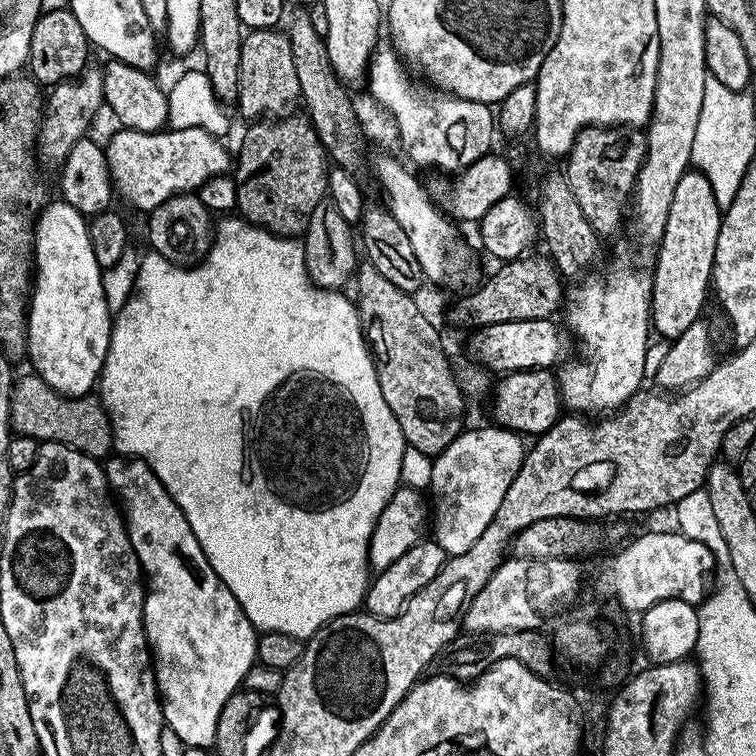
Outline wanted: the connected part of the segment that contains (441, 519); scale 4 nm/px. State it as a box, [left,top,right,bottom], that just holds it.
[430,427,525,556]

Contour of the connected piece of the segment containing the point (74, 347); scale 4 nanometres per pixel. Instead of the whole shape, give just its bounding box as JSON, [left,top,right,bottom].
[28,199,113,396]

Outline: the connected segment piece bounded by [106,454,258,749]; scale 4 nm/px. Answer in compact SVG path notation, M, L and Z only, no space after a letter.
M116 454L107 461L106 475L146 577L144 633L156 669L156 687L160 690L165 725L174 730L187 747L211 749L216 743L216 723L222 706L226 706L228 699L243 685L245 674L257 663L257 629L246 618L238 598L234 598L222 578L214 574L214 566L210 566L202 546L198 546L198 538L194 538L186 514L182 514L148 463Z

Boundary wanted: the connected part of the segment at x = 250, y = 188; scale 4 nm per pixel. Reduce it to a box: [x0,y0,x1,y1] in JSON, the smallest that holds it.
[236,116,330,238]

